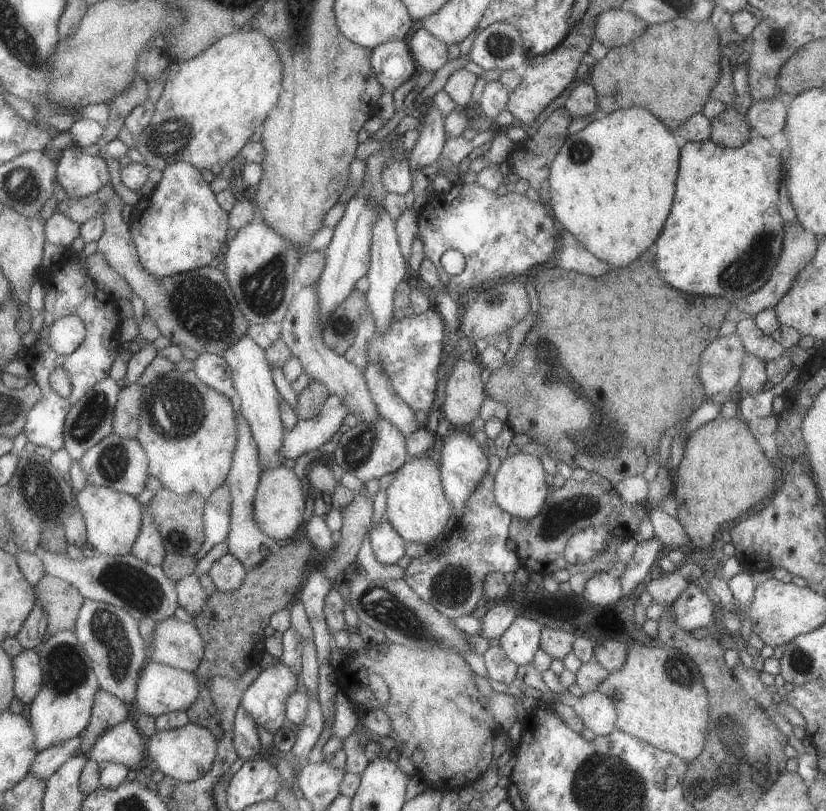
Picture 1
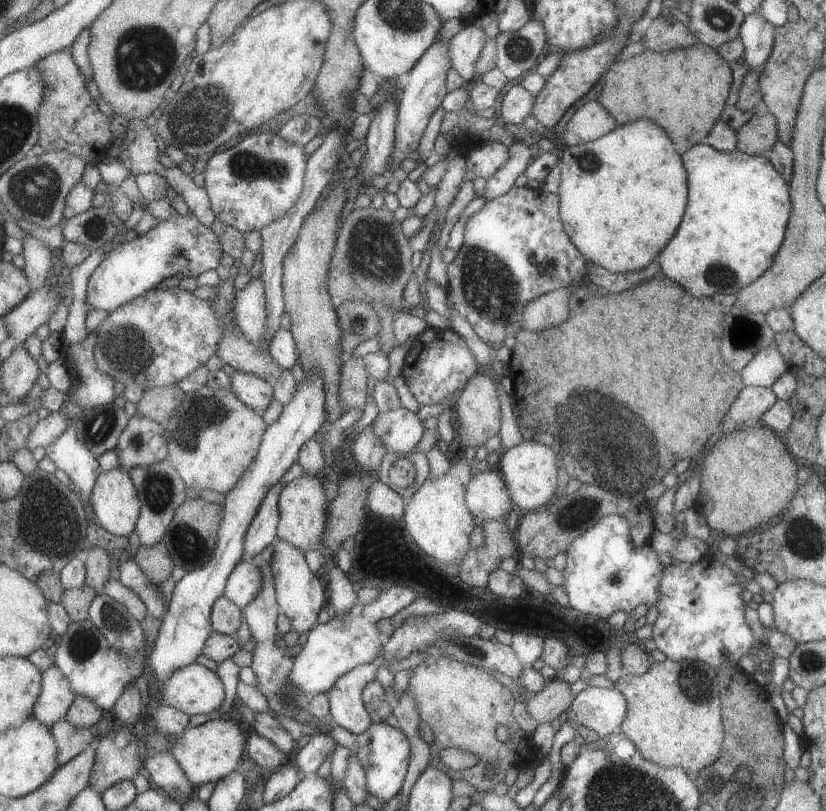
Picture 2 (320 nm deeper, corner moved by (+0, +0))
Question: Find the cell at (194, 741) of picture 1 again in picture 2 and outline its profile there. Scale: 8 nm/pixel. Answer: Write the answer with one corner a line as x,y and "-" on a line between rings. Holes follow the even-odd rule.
220,717
207,720
203,724
185,729
177,736
170,753
181,767
183,774
192,785
217,782
226,774
236,770
238,762
245,756
245,736
241,724

